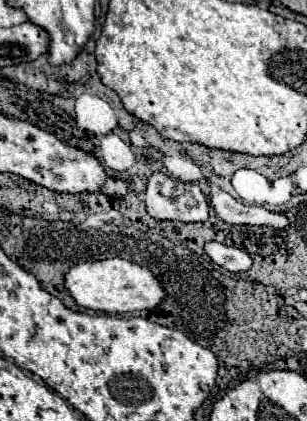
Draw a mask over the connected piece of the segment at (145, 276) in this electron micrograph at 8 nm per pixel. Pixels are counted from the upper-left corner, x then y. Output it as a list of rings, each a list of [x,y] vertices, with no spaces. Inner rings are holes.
[[[109,258],[109,260],[99,260],[99,262],[79,262],[71,266],[71,270],[67,270],[63,288],[69,292],[69,296],[79,306],[95,310],[95,312],[107,312],[107,314],[153,310],[165,298],[163,286],[145,266],[133,264],[123,258]]]

